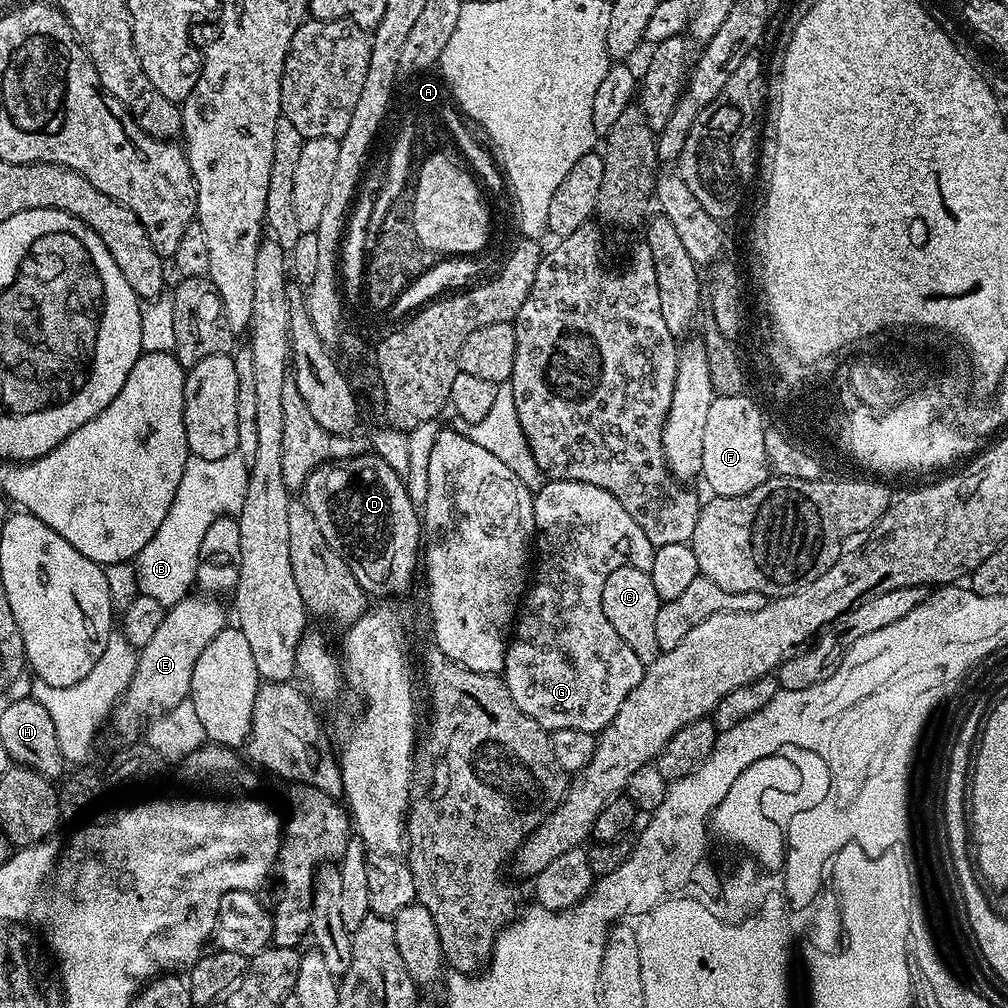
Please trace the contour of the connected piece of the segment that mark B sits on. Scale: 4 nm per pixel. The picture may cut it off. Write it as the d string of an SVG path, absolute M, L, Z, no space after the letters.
M237 451L226 454L226 458L198 458L189 455L186 470L182 470L182 482L178 482L174 502L170 502L170 510L166 518L162 518L162 526L158 526L154 538L150 538L150 542L146 542L146 546L142 546L142 550L136 555L134 567L136 584L140 587L137 588L139 595L149 596L154 598L154 602L171 606L193 591L196 568L200 565L198 554L202 538L206 538L206 530L210 530L210 526L219 516L236 516L242 510L242 502L246 498L249 467Z

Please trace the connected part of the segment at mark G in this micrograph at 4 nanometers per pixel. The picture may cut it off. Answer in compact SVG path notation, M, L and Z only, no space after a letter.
M548 480L533 495L532 505L534 506L534 522L536 523L534 529L536 535L534 540L535 576L523 597L522 607L514 621L514 635L508 645L508 653L504 656L502 679L517 706L527 716L534 718L534 722L538 722L538 726L542 726L545 732L551 734L558 730L586 730L593 734L599 734L612 721L614 714L618 714L622 702L626 702L626 694L630 694L630 690L634 690L638 686L638 682L642 682L646 667L638 658L638 654L634 654L634 650L630 650L630 646L626 646L626 642L622 642L618 630L614 630L614 626L610 626L610 618L606 618L606 610L602 610L602 586L606 586L606 578L622 566L634 566L638 570L651 572L656 549L652 547L650 538L646 538L642 526L638 526L638 522L634 522L634 518L630 518L630 514L626 514L626 506L622 506L622 502L618 502L618 498L614 498L614 494L610 494L598 486L590 486L586 482L574 482L573 480Z

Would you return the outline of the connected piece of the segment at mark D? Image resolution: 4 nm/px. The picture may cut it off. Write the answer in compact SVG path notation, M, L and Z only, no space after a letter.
M375 454L353 455L350 460L329 463L315 468L306 485L306 503L318 518L318 527L326 542L350 566L354 578L362 585L365 593L376 598L396 598L412 584L416 576L416 563L422 560L422 516L412 504L405 477L400 476L382 458Z

